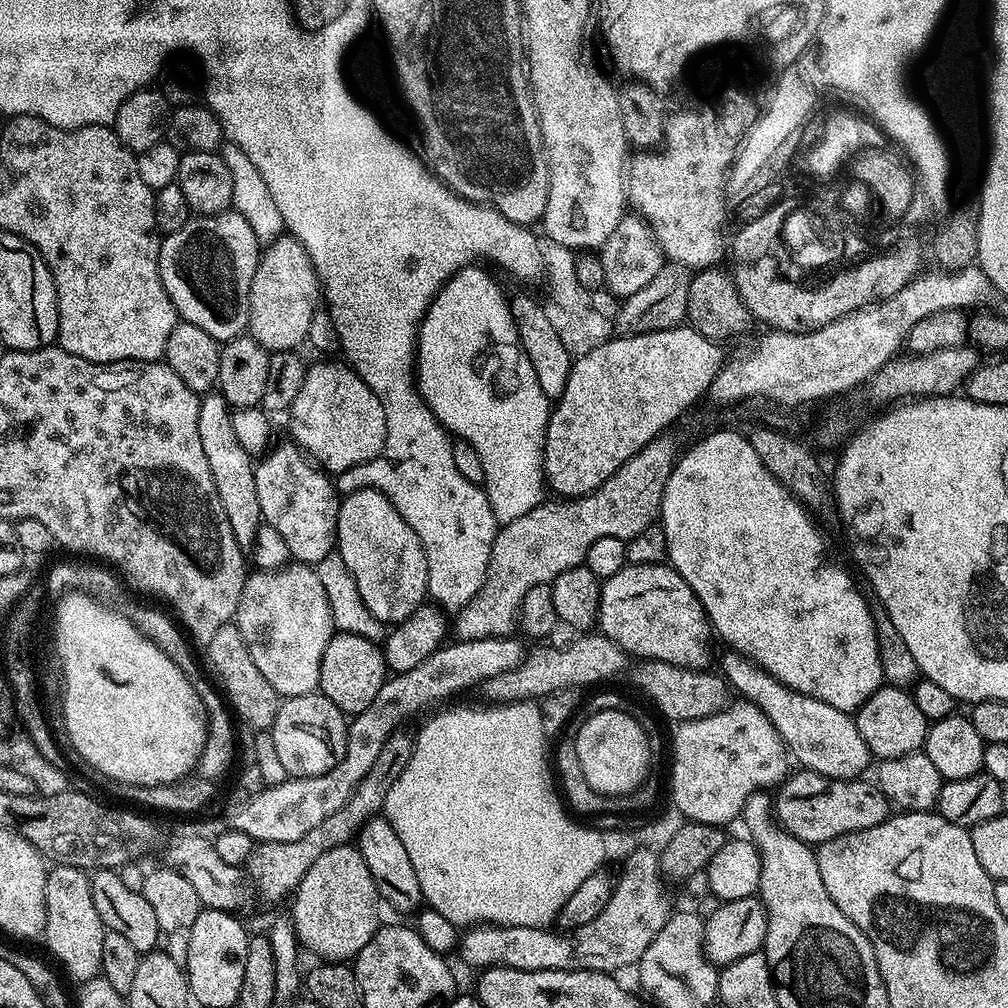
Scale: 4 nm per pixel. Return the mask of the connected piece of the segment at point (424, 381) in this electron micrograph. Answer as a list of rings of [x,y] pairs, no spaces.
[[[475,267],[454,273],[432,299],[432,305],[420,322],[414,351],[418,357],[418,393],[445,430],[478,450],[484,471],[482,487],[488,493],[497,525],[503,526],[545,503],[544,439],[550,402],[546,394],[542,394],[538,378],[534,378],[534,366],[530,366],[530,358],[520,345],[509,297],[500,293],[494,277]]]

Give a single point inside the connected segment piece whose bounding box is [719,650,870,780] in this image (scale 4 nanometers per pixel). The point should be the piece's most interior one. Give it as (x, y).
(823, 740)

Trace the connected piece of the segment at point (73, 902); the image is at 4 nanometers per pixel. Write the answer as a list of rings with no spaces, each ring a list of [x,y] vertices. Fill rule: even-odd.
[[[56,864],[49,871],[46,882],[46,922],[42,940],[48,943],[49,950],[56,955],[55,963],[68,971],[70,979],[83,982],[101,975],[105,931],[102,918],[98,918],[98,910],[95,909],[89,873],[74,866]]]

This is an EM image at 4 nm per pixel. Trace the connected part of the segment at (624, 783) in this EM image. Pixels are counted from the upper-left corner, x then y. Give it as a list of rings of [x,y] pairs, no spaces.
[[[600,708],[593,716],[588,716],[580,724],[580,729],[574,733],[578,763],[582,766],[582,774],[586,774],[586,782],[598,790],[598,794],[607,796],[627,796],[635,792],[648,779],[651,758],[649,735],[644,733],[638,722],[634,720],[628,710]]]

